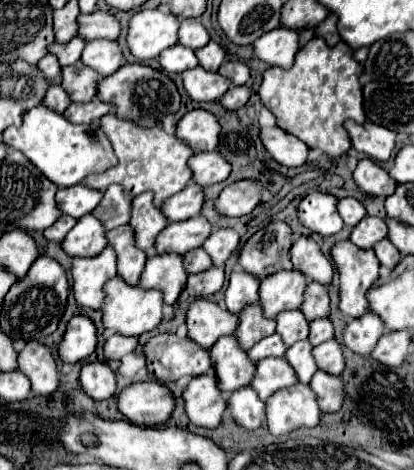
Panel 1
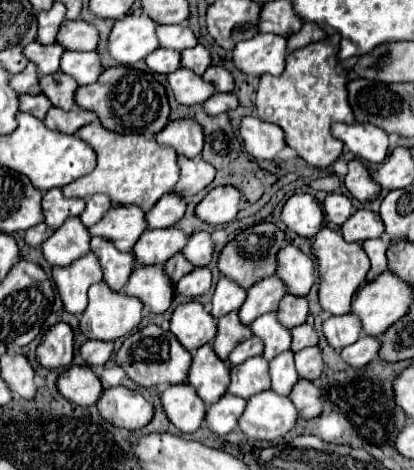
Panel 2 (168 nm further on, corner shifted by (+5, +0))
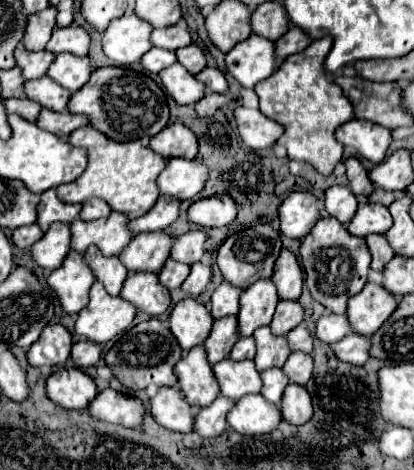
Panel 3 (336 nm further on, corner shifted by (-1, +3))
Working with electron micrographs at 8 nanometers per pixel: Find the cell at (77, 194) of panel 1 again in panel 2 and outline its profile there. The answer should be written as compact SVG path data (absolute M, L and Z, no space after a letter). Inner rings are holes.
M52 188L42 198L42 210L44 210L44 222L50 228L60 228L66 218L80 216L86 206L84 198L66 198L60 188Z

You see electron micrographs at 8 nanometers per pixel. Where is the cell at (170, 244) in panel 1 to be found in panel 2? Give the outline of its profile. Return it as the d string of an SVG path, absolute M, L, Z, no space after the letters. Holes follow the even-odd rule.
M180 228L146 230L134 246L134 256L140 264L164 264L170 256L182 252L188 242L188 234Z

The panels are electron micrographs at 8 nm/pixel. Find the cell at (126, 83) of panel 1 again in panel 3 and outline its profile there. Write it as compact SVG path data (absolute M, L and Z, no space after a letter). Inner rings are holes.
M128 67L94 69L90 75L90 81L70 97L68 111L86 115L90 119L90 125L112 141L136 141L142 137L152 137L152 135L160 133L168 123L168 105L166 105L164 91L146 73L138 73Z

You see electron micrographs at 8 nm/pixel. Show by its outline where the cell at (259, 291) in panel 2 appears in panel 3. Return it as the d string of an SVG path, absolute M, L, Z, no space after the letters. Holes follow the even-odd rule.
M256 281L256 285L244 289L240 295L238 335L250 337L254 329L270 325L276 305L278 305L278 293L272 281Z

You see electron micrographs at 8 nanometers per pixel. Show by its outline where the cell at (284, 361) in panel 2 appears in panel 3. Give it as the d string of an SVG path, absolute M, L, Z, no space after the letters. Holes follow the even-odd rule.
M266 369L262 373L262 391L260 395L270 403L280 403L284 387L288 385L288 377L284 377L282 369Z

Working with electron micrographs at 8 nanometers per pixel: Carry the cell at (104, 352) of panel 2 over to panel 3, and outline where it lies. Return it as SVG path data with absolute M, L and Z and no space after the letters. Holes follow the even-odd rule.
M78 341L72 345L72 351L70 351L70 359L80 369L94 367L100 357L102 357L102 347L90 341Z

